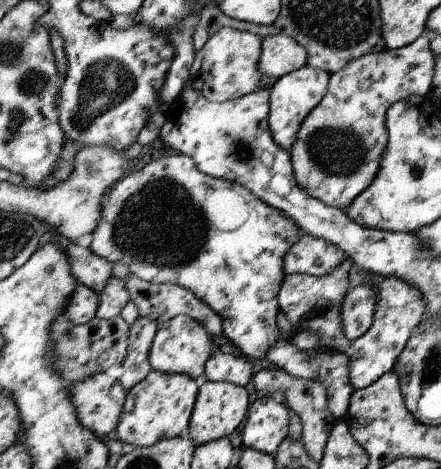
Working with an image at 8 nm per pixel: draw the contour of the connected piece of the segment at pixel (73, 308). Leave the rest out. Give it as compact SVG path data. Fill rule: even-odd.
M83 284L77 285L64 314L75 325L83 325L96 317L100 305L100 294Z

